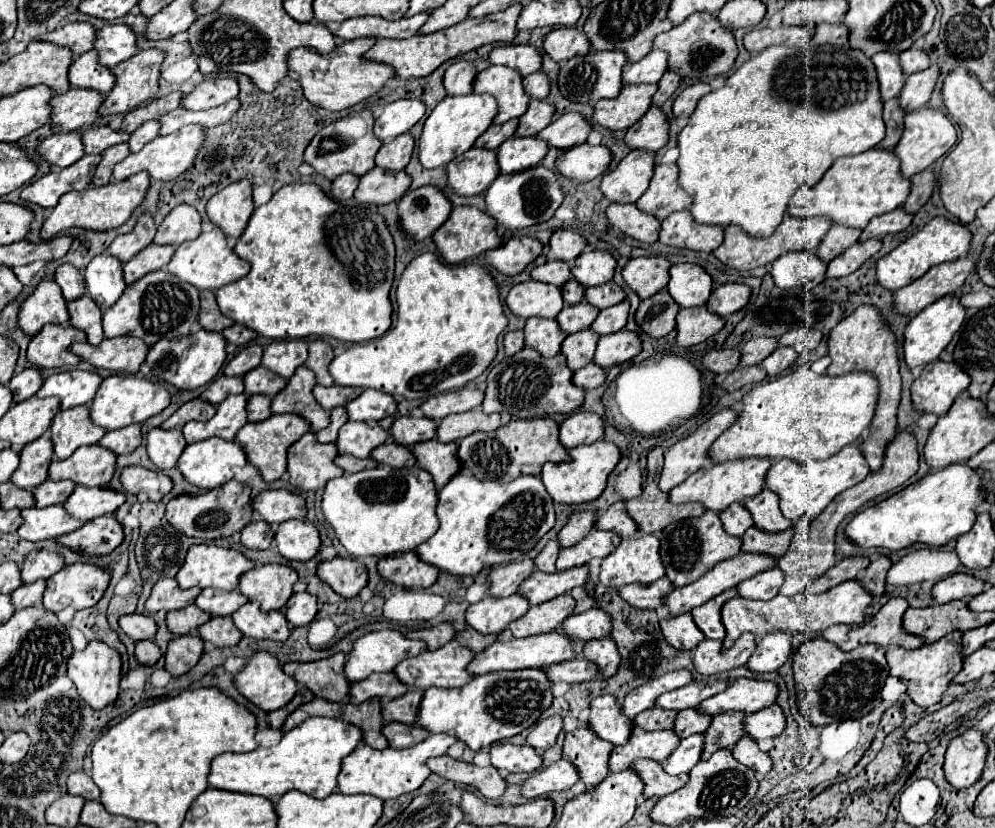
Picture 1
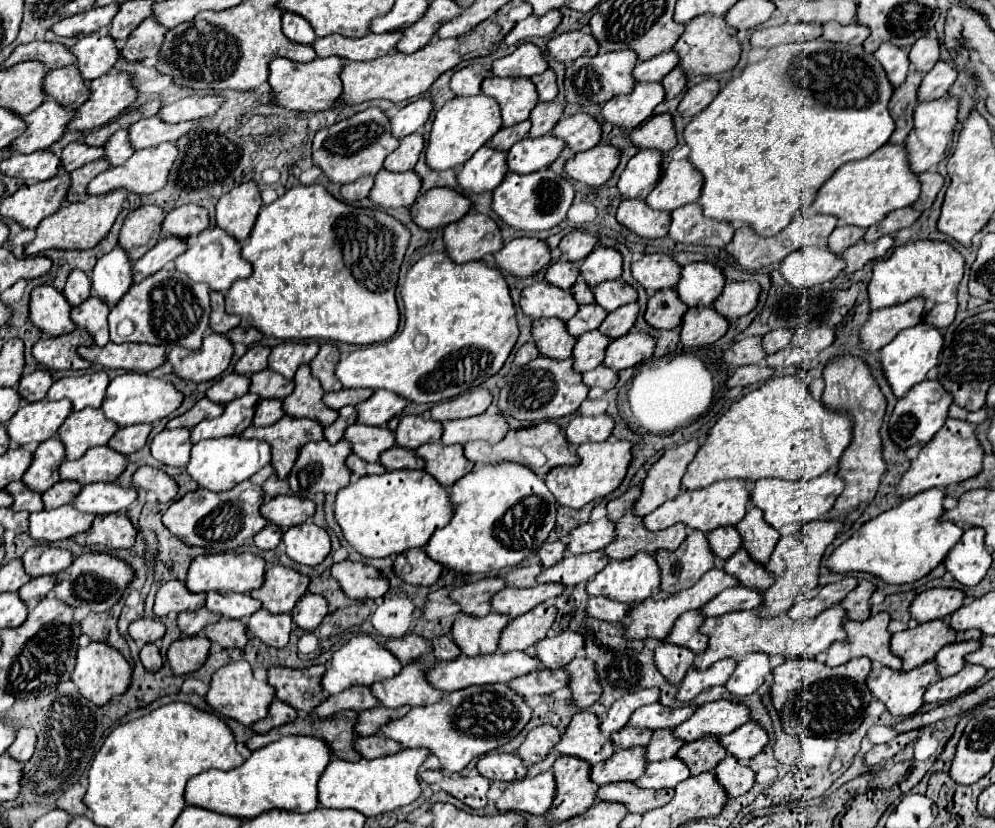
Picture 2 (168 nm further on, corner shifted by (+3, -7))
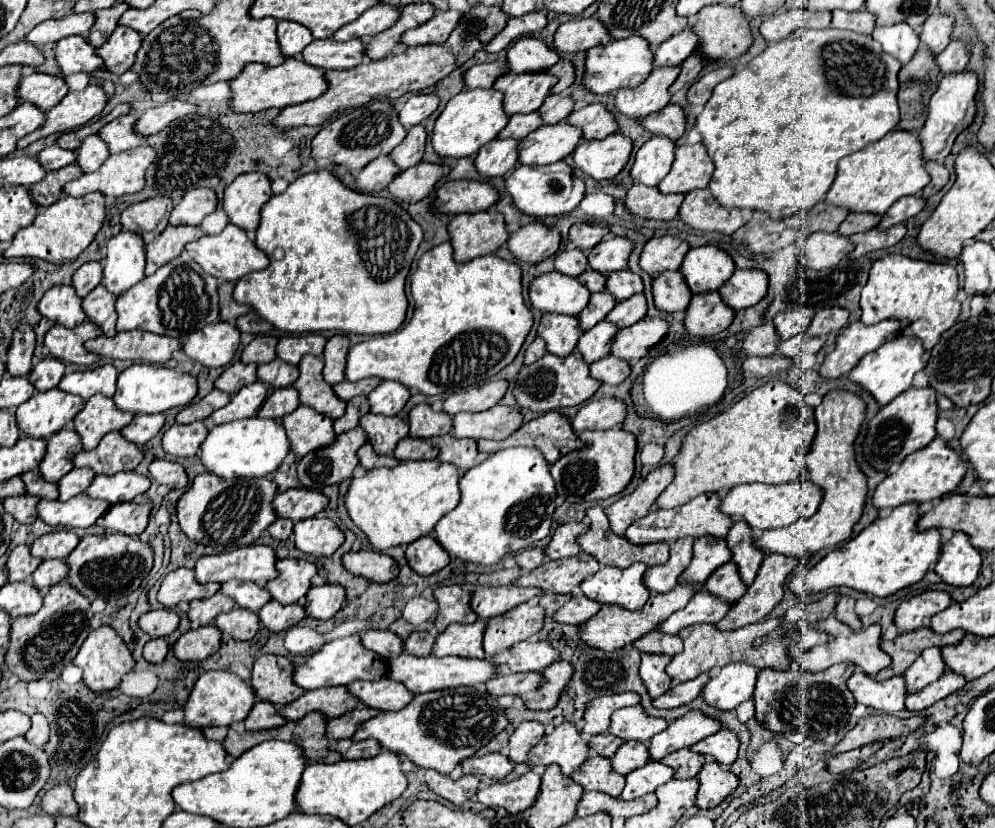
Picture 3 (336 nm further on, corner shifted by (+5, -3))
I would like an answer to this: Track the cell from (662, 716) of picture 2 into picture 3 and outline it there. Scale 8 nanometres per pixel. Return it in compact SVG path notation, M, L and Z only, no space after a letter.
M628 706L620 708L610 716L610 728L608 732L612 736L618 736L622 740L636 740L636 742L646 742L660 730L668 726L666 720L662 718L650 718L644 714L640 706Z

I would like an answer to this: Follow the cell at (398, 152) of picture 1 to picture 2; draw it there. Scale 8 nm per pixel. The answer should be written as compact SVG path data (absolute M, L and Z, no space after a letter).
M418 132L402 138L400 146L390 156L386 156L384 168L390 170L390 172L412 170L418 156L420 156L420 152L422 152L422 148L424 148L424 138Z

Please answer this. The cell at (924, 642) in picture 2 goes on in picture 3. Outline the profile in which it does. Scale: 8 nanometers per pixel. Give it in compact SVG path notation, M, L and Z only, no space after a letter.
M918 628L912 632L900 634L894 640L884 640L880 644L880 648L892 658L892 664L888 668L884 668L880 674L876 674L874 680L882 682L892 676L900 676L904 672L904 668L908 668L908 664L912 664L922 654L922 650L932 648L932 646L944 648L948 644L958 644L962 640L962 636L964 636L964 632L960 632L960 630L940 636L940 634L932 632L930 628Z

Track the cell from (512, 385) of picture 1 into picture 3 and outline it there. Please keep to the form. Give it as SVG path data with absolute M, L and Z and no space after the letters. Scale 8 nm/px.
M574 350L566 358L546 354L534 364L524 366L516 378L514 396L520 408L530 408L534 412L548 412L548 410L560 410L586 402L600 388L600 384L602 384L600 380L594 380L590 376L590 364L586 364L582 360L582 354Z

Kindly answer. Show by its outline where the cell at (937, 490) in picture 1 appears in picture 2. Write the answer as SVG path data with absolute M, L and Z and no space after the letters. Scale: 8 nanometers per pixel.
M932 488L902 500L898 506L882 512L870 522L862 524L846 542L842 542L828 558L828 568L832 572L870 572L888 584L906 584L926 576L936 568L948 554L948 550L964 534L954 522L942 520L946 492L942 488Z

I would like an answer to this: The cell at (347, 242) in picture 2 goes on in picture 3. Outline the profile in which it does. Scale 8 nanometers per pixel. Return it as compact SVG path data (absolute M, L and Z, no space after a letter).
M328 170L310 172L262 206L256 246L268 254L270 266L238 280L234 298L240 304L250 304L282 332L338 330L344 334L388 334L398 330L406 318L408 300L404 284L422 238L422 228L398 202L356 192Z

